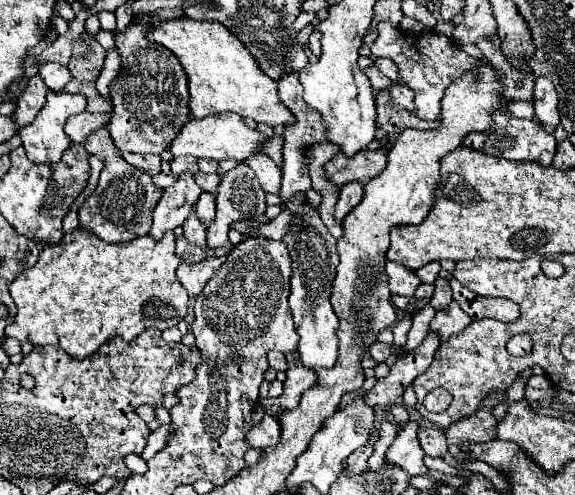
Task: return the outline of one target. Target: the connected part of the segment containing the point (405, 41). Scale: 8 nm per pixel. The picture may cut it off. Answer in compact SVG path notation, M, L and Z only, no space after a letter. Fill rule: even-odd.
M388 20L378 22L376 26L378 38L370 46L374 56L390 58L396 62L402 82L414 90L414 102L416 102L416 114L424 120L436 120L440 114L440 102L446 92L446 88L464 72L476 68L480 62L472 56L468 56L460 44L456 44L452 38L438 34L438 32L402 32L398 26L392 26Z

